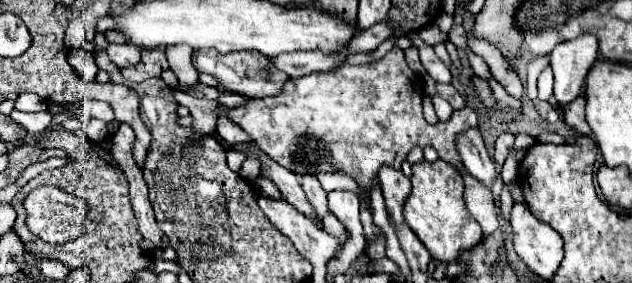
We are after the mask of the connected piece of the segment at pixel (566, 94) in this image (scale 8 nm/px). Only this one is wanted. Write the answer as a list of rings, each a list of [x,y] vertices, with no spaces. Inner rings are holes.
[[[580,35],[554,47],[550,65],[554,69],[554,97],[560,105],[568,105],[580,95],[584,79],[596,59],[598,41],[594,35]]]

